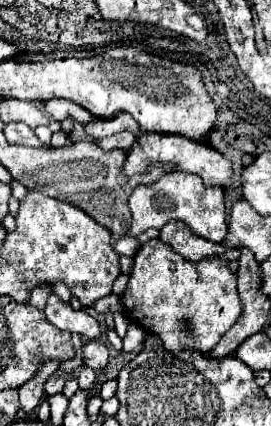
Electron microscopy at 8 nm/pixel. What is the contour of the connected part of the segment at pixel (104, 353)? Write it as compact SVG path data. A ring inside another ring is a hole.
M89 340L83 346L83 360L85 360L85 366L91 366L93 370L103 370L109 360L109 350L103 342Z

